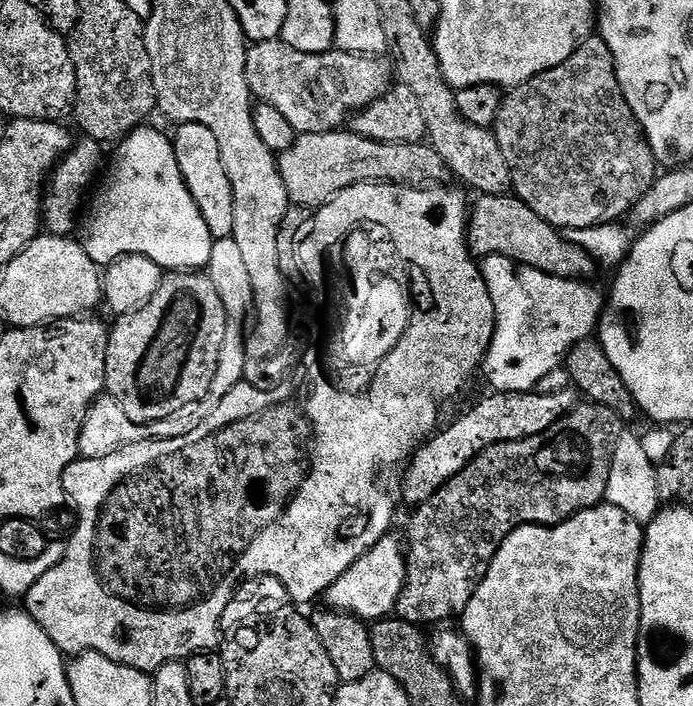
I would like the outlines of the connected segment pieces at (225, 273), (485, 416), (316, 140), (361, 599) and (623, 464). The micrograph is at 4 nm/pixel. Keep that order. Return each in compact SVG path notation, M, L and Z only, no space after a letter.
M229 238L212 241L206 275L214 282L214 290L218 290L218 298L222 298L228 325L226 326L226 342L222 342L222 354L218 358L218 370L214 374L214 382L210 382L210 390L204 395L204 399L170 414L170 418L156 420L153 424L135 424L113 396L102 394L90 406L86 414L86 422L80 431L80 456L83 459L105 458L107 455L114 454L119 448L130 446L132 443L181 438L182 434L189 434L208 417L204 413L204 407L216 408L218 402L222 402L222 398L226 398L226 394L230 394L230 390L234 390L234 386L238 386L245 379L244 368L246 369L248 359L244 353L244 341L246 321L249 319L252 308L252 287L250 272L246 270L242 249L239 248L236 240Z
M561 386L554 394L530 392L492 392L487 394L469 412L464 412L449 428L441 427L439 431L428 437L417 448L416 453L408 461L404 472L404 500L411 506L425 504L442 486L450 482L474 458L478 458L490 446L498 446L502 442L518 442L522 438L534 438L538 434L546 434L554 422L566 418L582 402L579 388Z
M351 130L297 135L294 146L290 146L290 150L279 153L278 163L289 201L301 208L313 210L322 207L323 204L329 204L338 193L355 184L407 184L409 188L423 188L439 185L443 181L440 179L449 175L444 160L427 142L419 144L374 142L370 138L362 138Z
M385 534L380 541L364 553L358 562L334 586L328 589L326 600L329 600L333 609L347 612L350 616L357 616L365 622L375 622L391 617L396 610L396 603L404 589L408 562L405 549L400 549L400 544L392 534Z
M652 426L641 440L632 430L625 430L618 438L610 466L610 482L606 486L606 500L607 503L618 506L618 510L630 514L630 518L634 518L641 526L647 526L662 507L660 487L656 481L657 465L654 462L667 458L676 437L677 433L671 427Z

